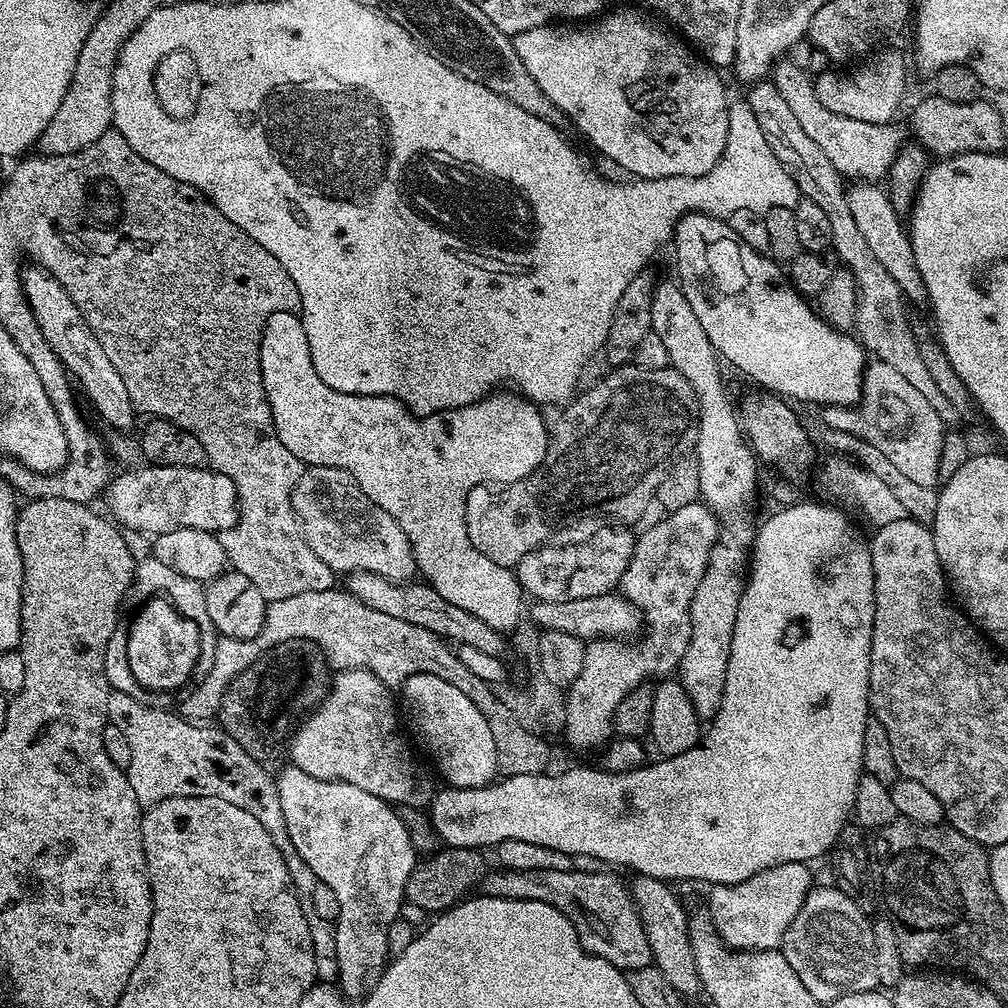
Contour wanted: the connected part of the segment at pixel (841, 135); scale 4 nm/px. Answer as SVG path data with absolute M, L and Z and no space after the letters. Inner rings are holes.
M788 58L781 59L773 67L770 79L776 85L778 94L790 106L791 112L798 117L802 131L830 158L830 166L838 170L841 176L849 181L876 182L887 177L894 158L906 137L895 128L895 123L875 124L874 122L858 122L858 118L846 118L846 114L834 114L834 110L826 110L816 97L816 85L803 67L791 64Z

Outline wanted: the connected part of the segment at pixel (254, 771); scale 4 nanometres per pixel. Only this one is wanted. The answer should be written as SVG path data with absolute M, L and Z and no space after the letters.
M109 691L108 719L126 734L126 742L130 742L130 766L126 775L138 802L142 806L151 806L175 796L209 796L226 798L226 802L234 802L234 806L246 810L246 814L254 814L254 818L262 822L266 834L274 838L284 856L286 870L290 870L290 882L300 896L300 905L310 926L317 977L324 982L335 981L340 975L336 929L326 918L318 918L314 911L310 894L314 894L318 881L314 870L302 862L302 854L294 850L290 834L286 834L286 820L282 818L282 802L278 802L273 773L268 773L261 761L250 758L250 754L225 734L223 728L203 728L174 713L167 708L151 708L149 704L130 698L130 694Z

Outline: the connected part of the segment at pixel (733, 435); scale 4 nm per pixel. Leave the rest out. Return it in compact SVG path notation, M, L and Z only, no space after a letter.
M675 279L660 280L653 290L653 305L650 306L653 319L651 331L656 332L666 345L669 365L690 386L696 395L698 405L698 427L694 445L694 459L698 462L700 478L700 495L703 503L716 513L720 521L720 539L712 548L708 559L708 569L694 594L694 602L690 602L690 618L692 619L692 637L690 646L686 646L686 654L678 669L678 682L686 690L694 710L701 721L710 722L718 714L722 706L722 690L726 686L726 666L730 662L730 642L734 634L734 624L738 618L738 606L742 602L742 594L750 575L750 549L754 544L754 524L747 520L747 508L756 500L756 464L758 457L748 443L742 421L737 409L728 401L728 392L724 389L724 380L720 377L718 353L710 338L706 338L706 330L702 330L702 322L694 315L690 302L686 302L686 294Z

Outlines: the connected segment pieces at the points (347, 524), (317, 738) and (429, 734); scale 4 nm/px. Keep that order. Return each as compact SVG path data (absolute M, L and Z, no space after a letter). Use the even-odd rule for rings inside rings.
M330 466L305 467L292 491L292 509L310 550L314 550L314 554L318 554L318 558L322 558L322 562L326 562L333 573L369 572L382 574L382 578L397 582L411 581L417 575L416 556L412 553L412 544L402 526L398 526L398 522L394 522L394 518L390 518L382 506L370 502L368 495L346 470Z
M345 668L331 677L328 694L320 707L313 708L290 737L292 748L291 767L306 770L310 778L337 780L350 786L358 786L358 790L366 790L366 794L374 794L393 806L404 805L423 809L434 795L432 780L424 773L422 765L416 761L412 748L404 744L400 737L400 720L396 717L396 704L392 701L393 689L380 681L367 668Z
M423 672L412 675L402 685L402 693L410 714L410 720L417 736L424 747L428 748L437 768L447 779L451 787L481 788L491 783L499 768L497 766L497 751L494 736L490 731L490 724L483 717L482 712L474 706L474 702L462 693L462 690L439 676L439 673Z

